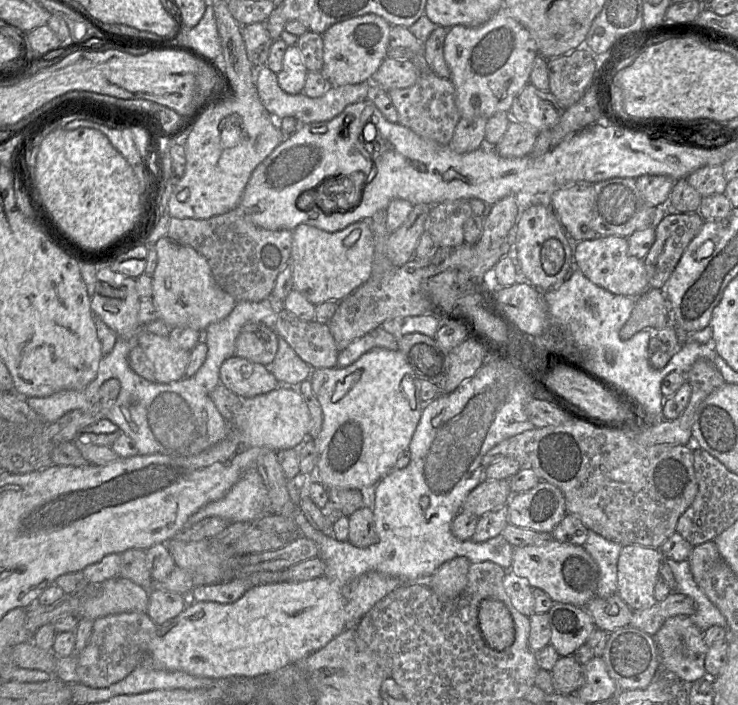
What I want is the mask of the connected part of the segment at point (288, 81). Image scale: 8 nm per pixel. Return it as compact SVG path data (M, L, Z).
M296 46L287 47L282 63L282 69L277 74L280 88L290 95L303 91L308 70L302 62L302 56Z

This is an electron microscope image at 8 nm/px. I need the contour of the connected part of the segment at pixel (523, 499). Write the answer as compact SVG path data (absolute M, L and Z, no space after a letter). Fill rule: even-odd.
M540 481L528 491L513 494L507 506L509 523L544 533L552 533L567 514L563 492L555 485L544 481Z

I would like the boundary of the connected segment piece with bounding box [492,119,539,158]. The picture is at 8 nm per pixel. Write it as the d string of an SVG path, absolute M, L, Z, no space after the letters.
M512 119L504 136L492 148L501 157L524 157L532 152L538 132Z

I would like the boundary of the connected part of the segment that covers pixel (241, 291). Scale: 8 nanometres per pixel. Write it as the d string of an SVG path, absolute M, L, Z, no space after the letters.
M239 206L209 219L172 218L167 236L204 256L216 283L236 301L253 302L270 296L278 274L290 260L293 242L293 231L261 228L253 224Z

